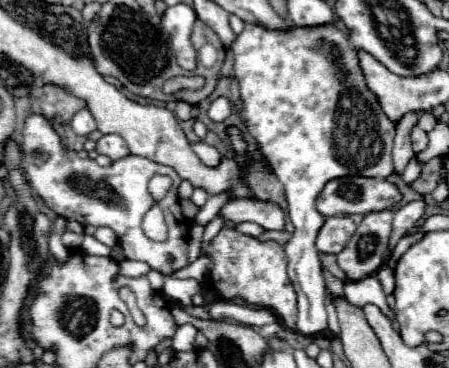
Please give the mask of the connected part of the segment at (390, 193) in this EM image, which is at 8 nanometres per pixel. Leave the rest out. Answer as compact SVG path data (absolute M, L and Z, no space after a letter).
M339 177L325 185L317 197L317 211L323 217L371 213L393 207L401 199L395 185L371 177Z

